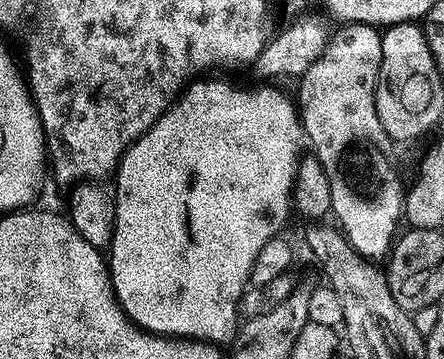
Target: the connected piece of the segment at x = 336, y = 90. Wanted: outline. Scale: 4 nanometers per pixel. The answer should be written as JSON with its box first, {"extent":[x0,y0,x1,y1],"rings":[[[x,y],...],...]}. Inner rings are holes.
{"extent":[298,23,406,261],"rings":[[[353,23],[344,25],[339,28],[341,31],[331,36],[329,44],[326,47],[320,59],[310,65],[307,72],[299,76],[300,83],[300,99],[298,98],[298,114],[302,124],[303,134],[312,142],[311,154],[322,165],[322,169],[326,173],[326,177],[330,181],[330,197],[332,198],[332,215],[337,219],[339,230],[343,232],[345,238],[348,239],[351,245],[364,259],[369,261],[383,260],[385,256],[391,252],[394,246],[394,240],[397,238],[398,230],[396,226],[402,223],[404,213],[404,196],[406,194],[406,183],[400,180],[400,175],[396,172],[396,163],[388,156],[389,138],[382,129],[382,121],[378,121],[378,109],[376,108],[376,82],[378,81],[378,69],[382,61],[382,41],[380,40],[381,32],[375,27],[370,27],[366,23]],[[380,191],[380,195],[384,199],[376,199],[376,194]]]}

